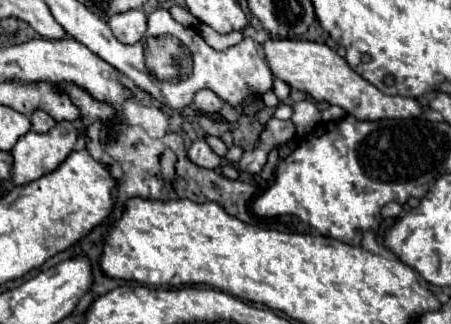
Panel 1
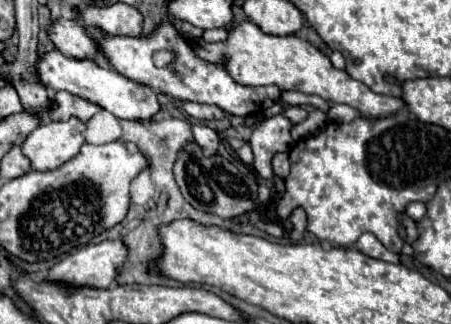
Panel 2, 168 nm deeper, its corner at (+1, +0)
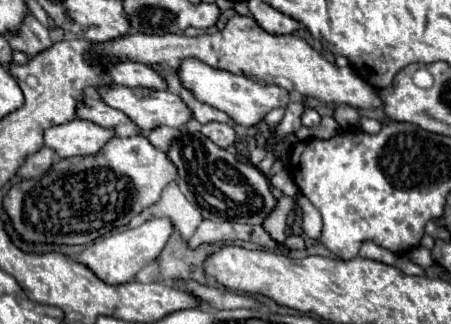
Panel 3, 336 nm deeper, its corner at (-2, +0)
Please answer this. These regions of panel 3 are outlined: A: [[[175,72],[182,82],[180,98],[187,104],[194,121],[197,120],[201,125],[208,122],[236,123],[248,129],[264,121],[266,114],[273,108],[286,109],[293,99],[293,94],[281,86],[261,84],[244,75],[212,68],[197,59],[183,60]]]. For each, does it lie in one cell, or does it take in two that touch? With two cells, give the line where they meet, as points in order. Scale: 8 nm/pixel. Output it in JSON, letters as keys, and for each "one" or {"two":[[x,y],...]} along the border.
{"A":{"two":[[182,87],[185,87],[197,99],[221,109],[232,122]]}}

